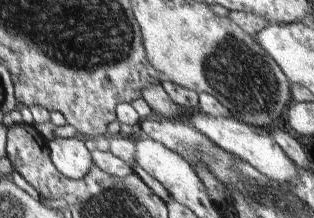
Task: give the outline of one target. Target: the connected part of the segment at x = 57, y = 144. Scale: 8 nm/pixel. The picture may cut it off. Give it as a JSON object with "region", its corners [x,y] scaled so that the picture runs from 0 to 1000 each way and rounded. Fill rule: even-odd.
{"region":[[[255,619],[226,633],[172,633],[156,651],[159,729],[223,821],[264,817],[299,752],[296,702]]]}

